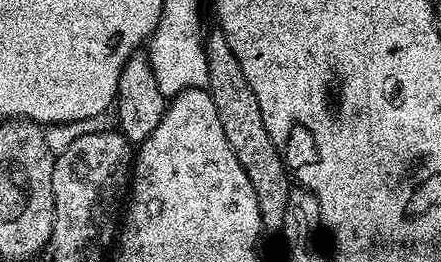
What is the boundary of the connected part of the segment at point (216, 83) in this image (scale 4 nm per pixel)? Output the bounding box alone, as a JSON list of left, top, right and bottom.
[205,29,291,236]

